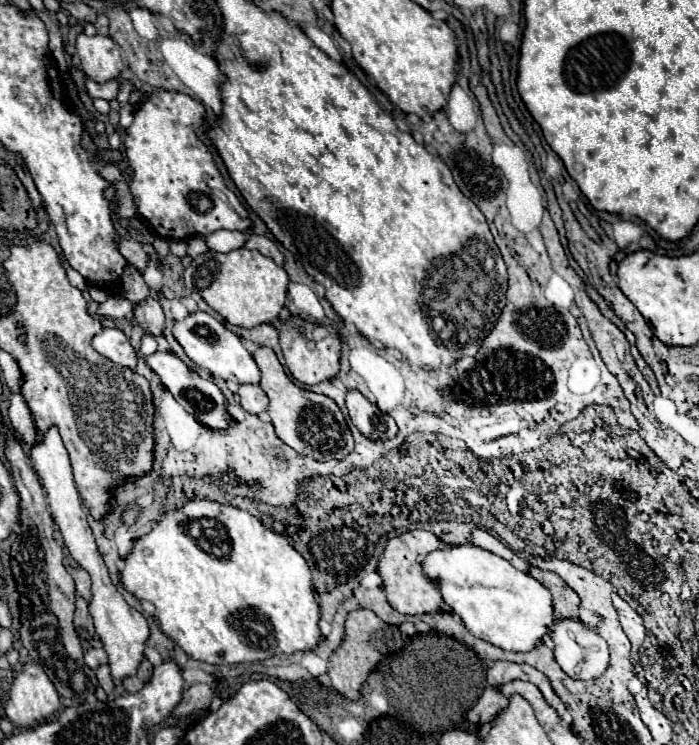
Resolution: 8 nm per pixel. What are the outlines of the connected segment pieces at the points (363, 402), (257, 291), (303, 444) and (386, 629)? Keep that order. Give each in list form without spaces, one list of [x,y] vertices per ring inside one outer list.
[[[348,391],[346,395],[346,407],[348,407],[348,415],[352,419],[352,423],[358,427],[358,431],[372,439],[372,415],[378,413],[378,407],[374,403],[370,403],[360,391]]]
[[[246,247],[234,249],[230,253],[206,251],[192,259],[184,271],[184,283],[188,291],[200,293],[202,299],[218,311],[228,323],[238,327],[258,327],[262,323],[272,323],[286,303],[288,275],[270,257]]]
[[[260,347],[254,353],[254,359],[262,371],[260,387],[270,399],[268,415],[272,417],[272,425],[276,427],[276,435],[300,455],[314,457],[316,461],[342,461],[344,457],[348,457],[354,449],[354,439],[338,405],[326,395],[318,395],[292,383],[272,349]]]
[[[368,609],[352,611],[346,619],[346,639],[340,645],[340,649],[330,657],[332,669],[328,671],[328,677],[332,679],[332,687],[346,699],[356,701],[360,697],[360,687],[364,685],[368,675],[380,665],[380,661],[388,653],[402,651],[404,643],[406,643],[406,637],[402,637],[398,625],[384,623],[374,611],[368,611]]]

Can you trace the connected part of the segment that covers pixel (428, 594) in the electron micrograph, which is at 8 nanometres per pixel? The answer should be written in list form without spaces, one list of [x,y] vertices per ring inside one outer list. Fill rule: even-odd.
[[[414,529],[406,531],[394,539],[388,541],[380,563],[378,563],[378,573],[384,579],[384,591],[388,597],[388,603],[406,615],[422,615],[422,613],[436,613],[442,611],[444,599],[440,595],[440,585],[432,579],[428,579],[422,571],[420,557],[436,551],[440,547],[440,539],[424,529]]]

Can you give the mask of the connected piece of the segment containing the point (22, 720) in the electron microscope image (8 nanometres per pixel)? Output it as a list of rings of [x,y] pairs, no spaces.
[[[36,663],[24,665],[10,689],[6,717],[16,727],[32,727],[60,709],[60,697],[54,683]]]

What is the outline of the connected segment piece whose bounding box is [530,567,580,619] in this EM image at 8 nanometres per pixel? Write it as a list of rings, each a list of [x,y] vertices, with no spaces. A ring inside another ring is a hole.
[[[530,567],[530,575],[538,579],[550,593],[554,603],[554,617],[556,619],[578,619],[580,611],[580,597],[554,573],[542,571],[538,567]]]

